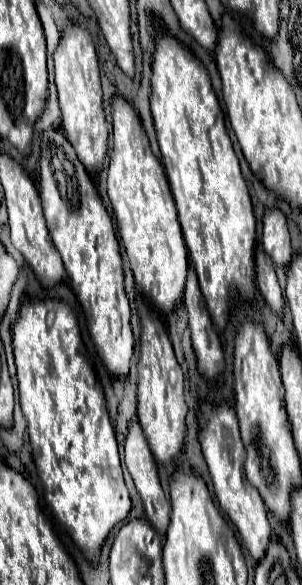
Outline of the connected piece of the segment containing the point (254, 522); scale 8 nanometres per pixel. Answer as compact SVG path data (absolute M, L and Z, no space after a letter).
M226 403L204 405L202 409L198 409L198 415L200 415L200 427L202 427L200 445L202 445L204 459L208 463L212 483L214 483L216 499L218 499L220 507L226 511L226 515L230 517L230 521L236 525L244 547L250 551L250 555L256 561L260 561L266 553L272 531L270 531L270 523L266 517L268 513L266 513L262 497L256 491L256 487L252 487L246 481L246 475L244 475L244 445L240 439L234 407L230 407Z

